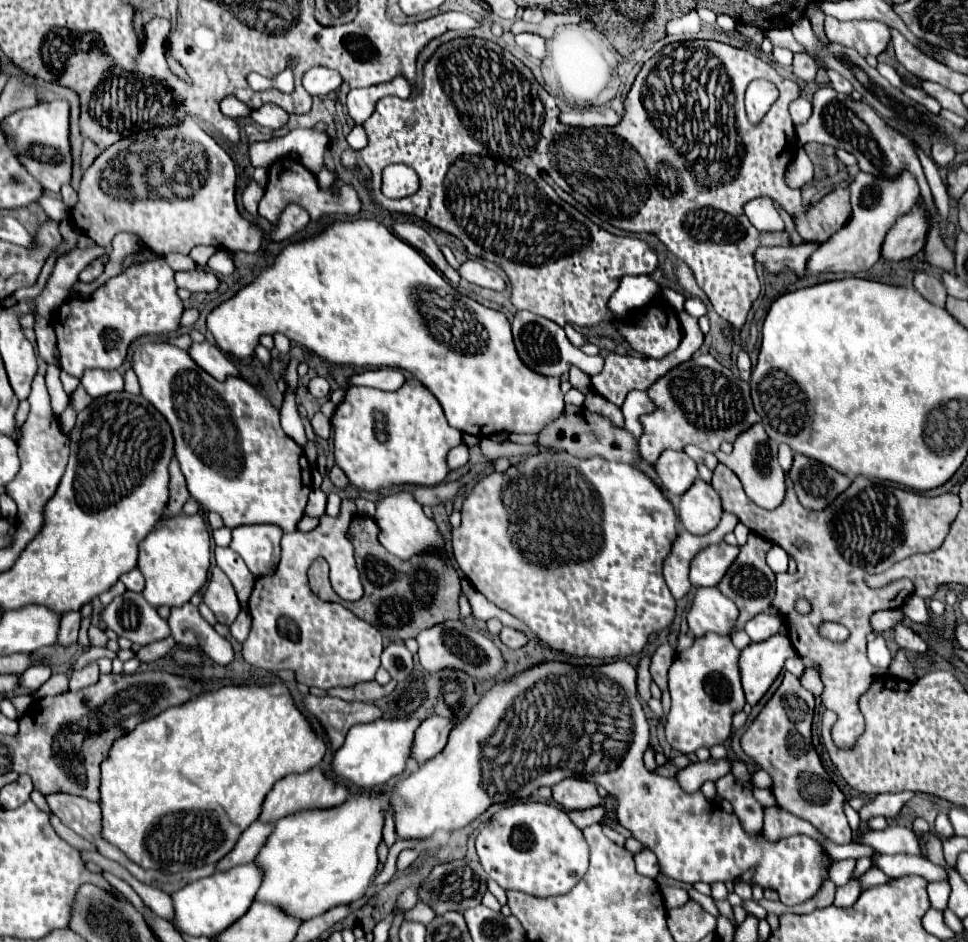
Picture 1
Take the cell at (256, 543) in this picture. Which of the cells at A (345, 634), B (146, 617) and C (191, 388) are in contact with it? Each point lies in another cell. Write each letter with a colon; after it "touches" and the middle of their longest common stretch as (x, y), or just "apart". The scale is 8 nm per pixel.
A: touches (277, 563)
B: apart
C: touches (260, 523)

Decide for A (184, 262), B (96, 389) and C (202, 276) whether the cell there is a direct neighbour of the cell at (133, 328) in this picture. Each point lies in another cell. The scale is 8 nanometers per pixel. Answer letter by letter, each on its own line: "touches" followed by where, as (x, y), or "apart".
A: touches (169, 264)
B: touches (98, 368)
C: touches (174, 278)

